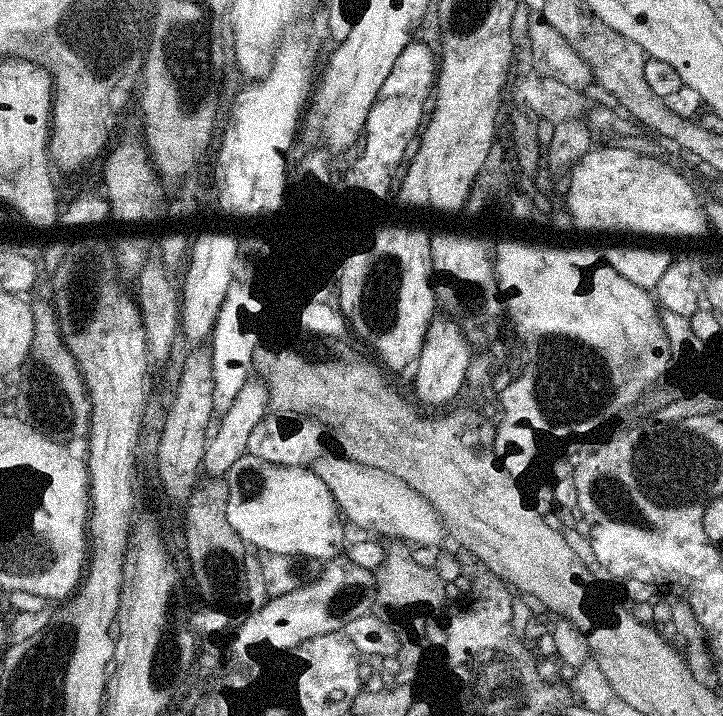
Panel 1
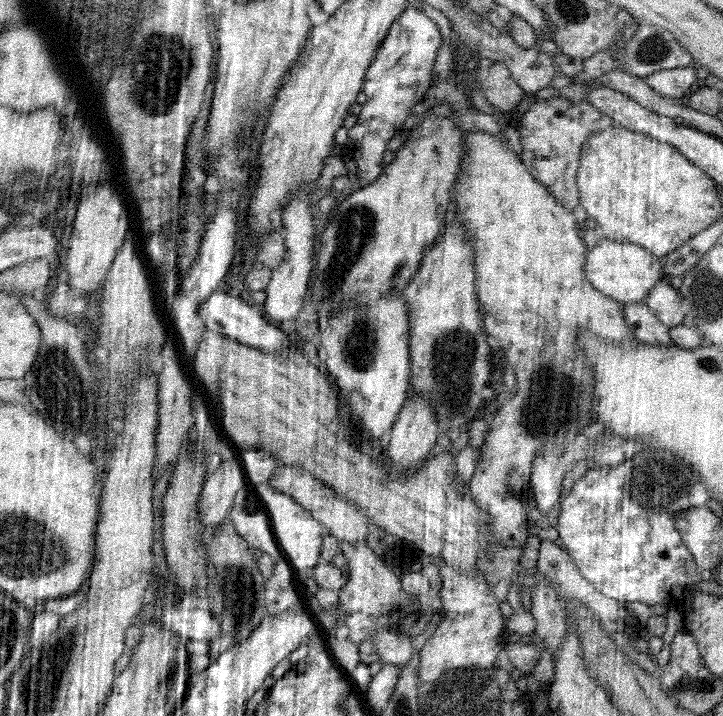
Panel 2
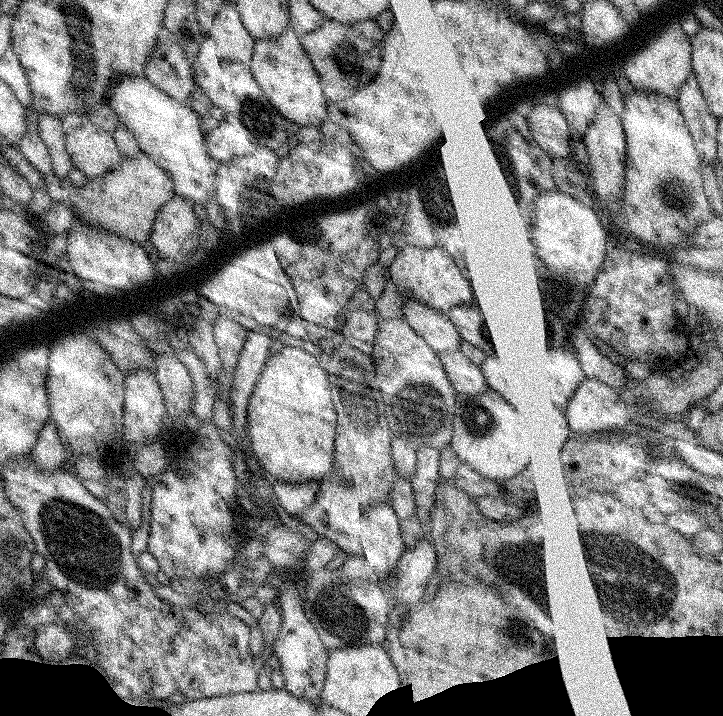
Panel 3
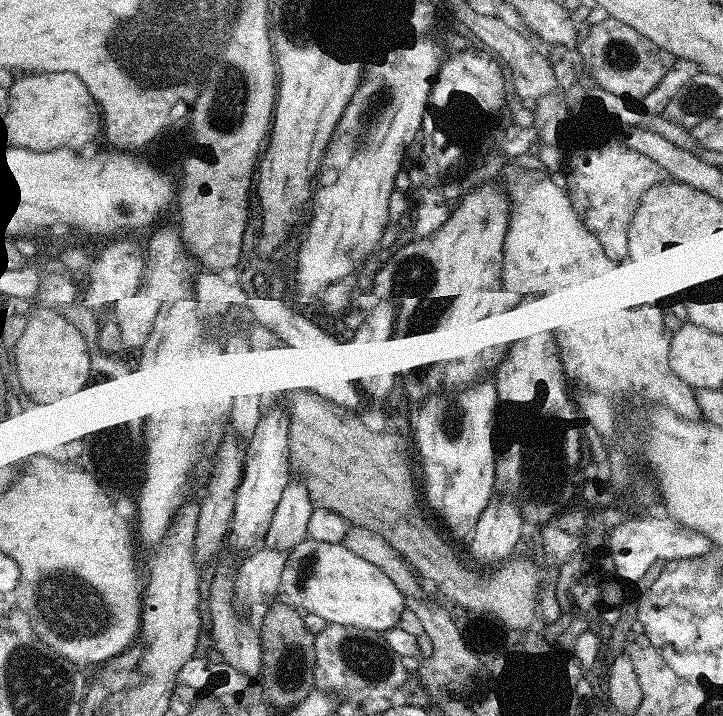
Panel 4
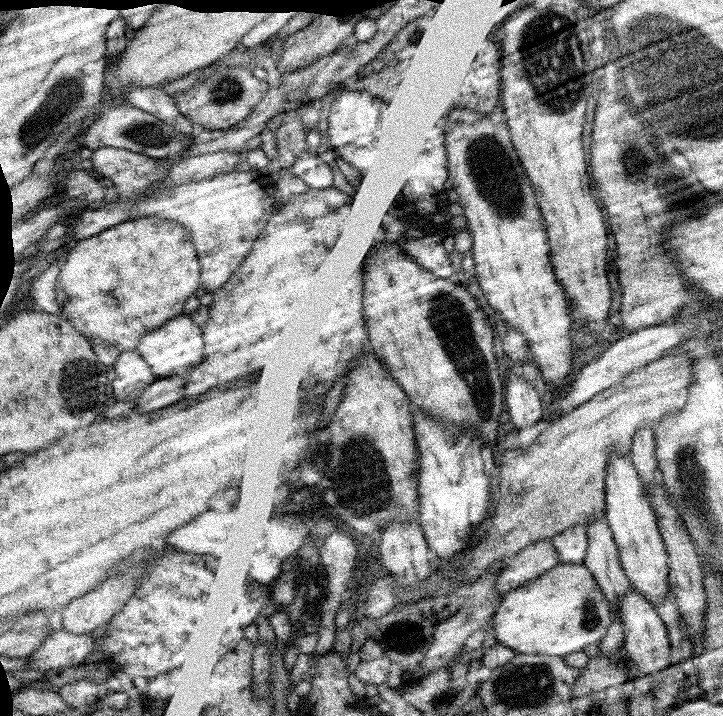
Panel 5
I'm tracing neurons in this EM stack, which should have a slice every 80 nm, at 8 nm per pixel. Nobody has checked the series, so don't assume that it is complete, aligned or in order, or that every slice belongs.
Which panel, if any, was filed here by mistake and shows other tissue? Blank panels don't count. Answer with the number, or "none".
3

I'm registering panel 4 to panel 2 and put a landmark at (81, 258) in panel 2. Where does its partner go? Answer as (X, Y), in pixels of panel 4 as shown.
(104, 294)

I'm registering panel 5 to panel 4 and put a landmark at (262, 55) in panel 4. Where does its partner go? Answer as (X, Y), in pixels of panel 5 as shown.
(599, 113)

